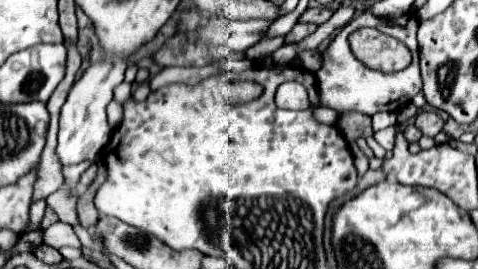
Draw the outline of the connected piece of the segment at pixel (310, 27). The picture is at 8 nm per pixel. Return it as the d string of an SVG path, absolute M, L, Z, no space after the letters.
M296 24L284 38L284 44L294 44L294 42L300 42L302 38L306 38L308 34L312 34L316 30L314 24Z

